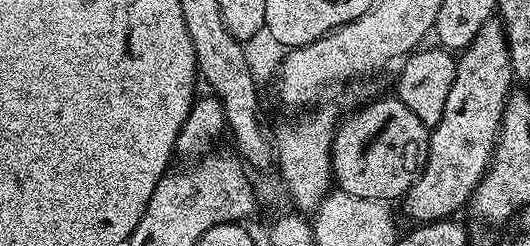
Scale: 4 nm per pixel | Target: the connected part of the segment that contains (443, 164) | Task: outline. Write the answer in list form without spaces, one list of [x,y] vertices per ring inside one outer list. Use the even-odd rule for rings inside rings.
[[[497,17],[483,21],[479,33],[475,33],[475,41],[471,41],[471,45],[467,45],[457,59],[455,82],[451,84],[451,93],[447,93],[447,106],[443,109],[443,117],[439,117],[439,125],[429,132],[427,165],[413,182],[413,187],[403,196],[406,213],[417,219],[413,221],[422,224],[448,219],[456,216],[456,211],[460,207],[462,210],[468,204],[486,169],[493,162],[493,150],[497,147],[497,135],[501,131],[501,118],[505,115],[505,103],[514,83],[505,25]]]

